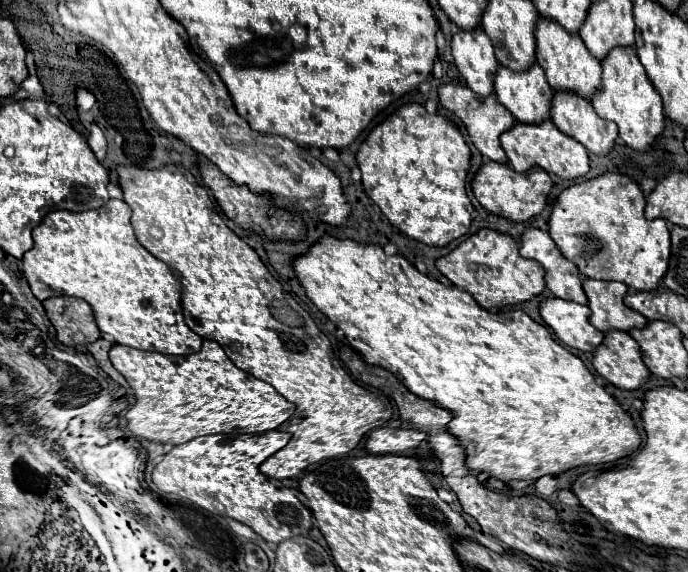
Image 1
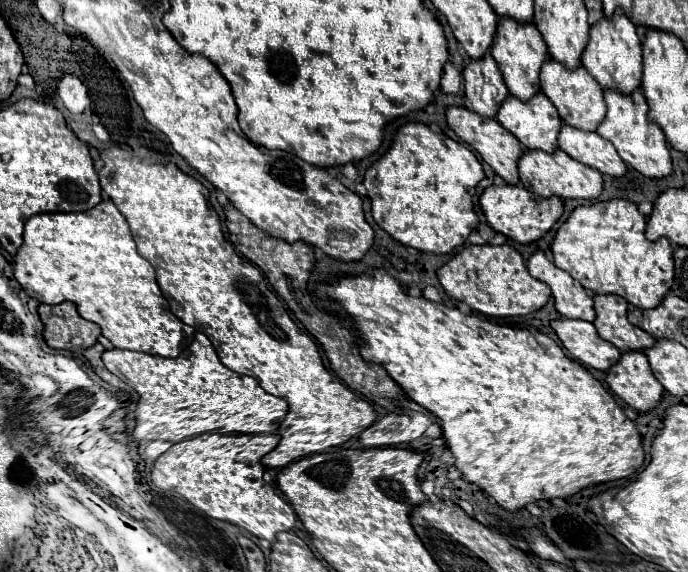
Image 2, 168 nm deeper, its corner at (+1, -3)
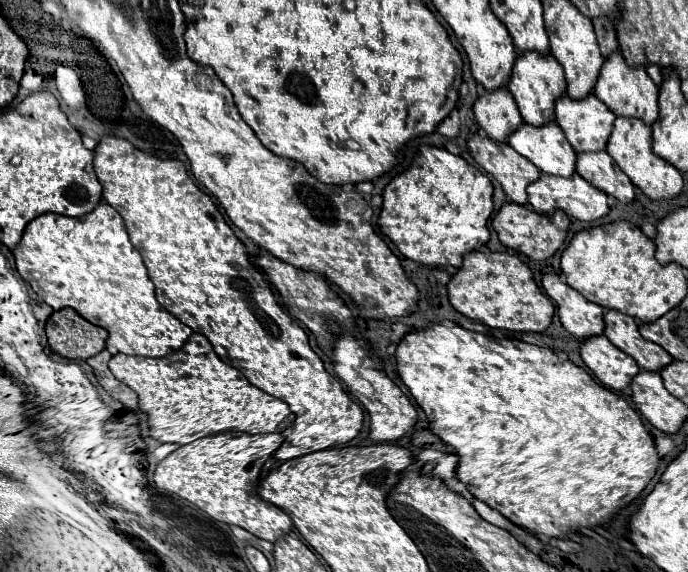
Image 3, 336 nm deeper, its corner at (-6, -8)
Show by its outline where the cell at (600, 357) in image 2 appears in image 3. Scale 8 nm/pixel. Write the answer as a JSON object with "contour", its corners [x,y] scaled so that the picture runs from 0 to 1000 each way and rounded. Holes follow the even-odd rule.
{"contour":[[[879,586],[850,593],[844,600],[844,624],[862,656],[891,684],[911,680],[920,659],[929,652],[923,631],[917,631],[911,617],[894,610]]]}

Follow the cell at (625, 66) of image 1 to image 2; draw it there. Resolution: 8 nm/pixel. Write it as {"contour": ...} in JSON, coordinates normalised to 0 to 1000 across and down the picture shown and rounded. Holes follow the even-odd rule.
{"contour":[[[933,154],[919,161],[919,168],[901,168],[898,161],[878,161],[878,178],[884,185],[884,196],[866,231],[892,252],[901,276],[942,311],[962,311],[977,304],[977,280],[971,252],[965,245],[965,231],[959,231],[959,224],[953,224],[948,210],[942,210],[942,178],[936,171]]]}

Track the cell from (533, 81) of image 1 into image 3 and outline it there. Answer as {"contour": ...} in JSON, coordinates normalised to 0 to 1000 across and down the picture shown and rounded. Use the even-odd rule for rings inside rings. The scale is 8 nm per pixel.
{"contour":[[[760,215],[737,250],[754,271],[772,281],[786,302],[813,309],[830,309],[836,302],[839,267],[824,250],[810,215],[795,215],[789,222]]]}

